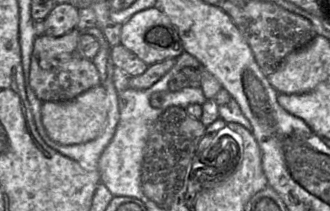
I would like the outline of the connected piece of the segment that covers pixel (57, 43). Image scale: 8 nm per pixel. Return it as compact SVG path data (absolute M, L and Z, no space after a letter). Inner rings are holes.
M73 29L59 37L42 34L35 38L29 80L30 87L40 101L70 101L100 84L95 64L77 51L80 34L81 31Z

